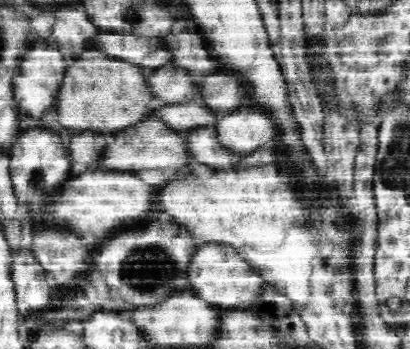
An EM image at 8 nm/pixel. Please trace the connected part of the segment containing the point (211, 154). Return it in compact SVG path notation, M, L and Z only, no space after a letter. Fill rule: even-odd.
M215 126L194 128L187 135L191 157L217 171L236 170L236 165L250 155L250 152L243 153L224 145Z

